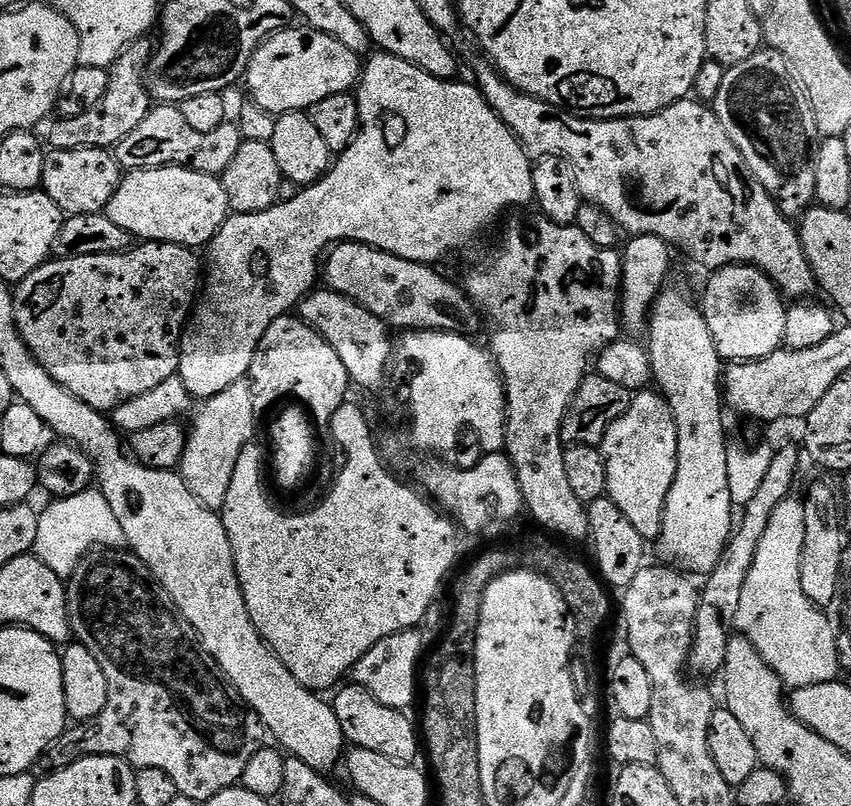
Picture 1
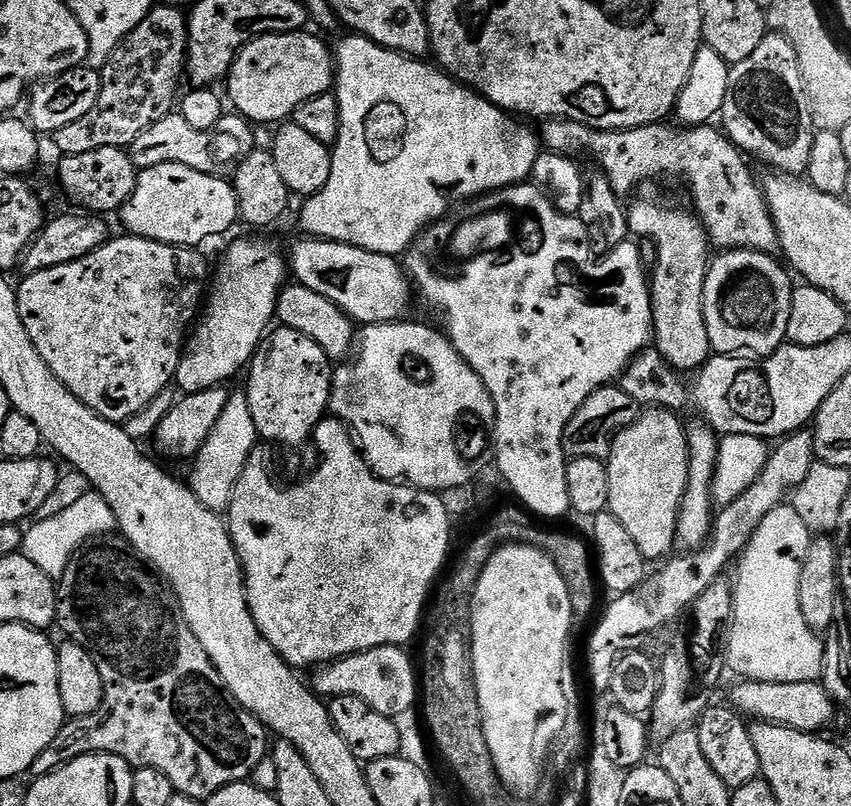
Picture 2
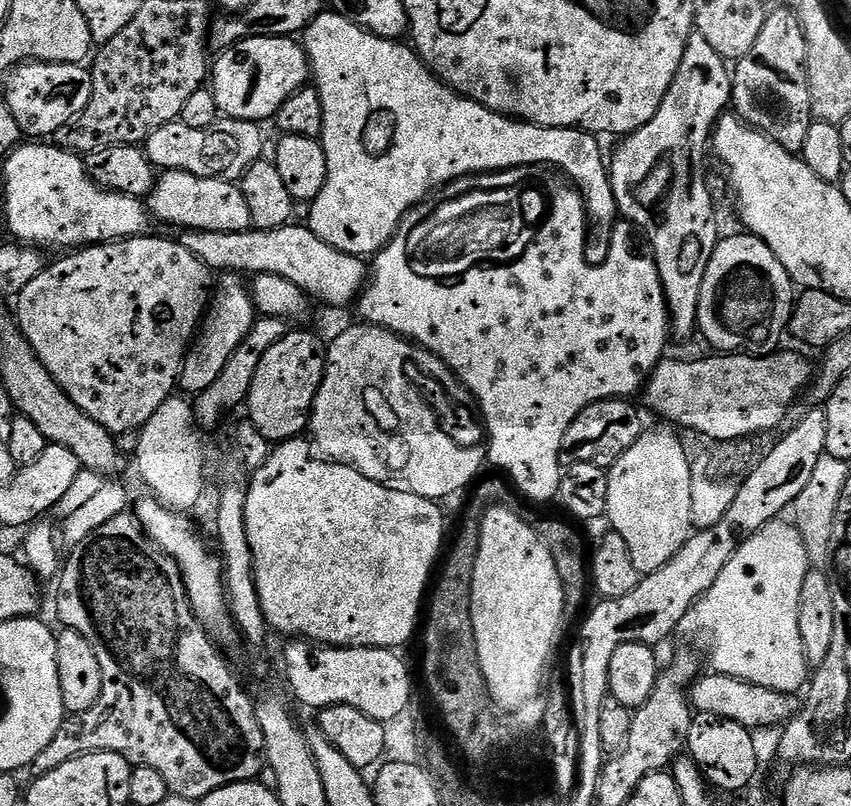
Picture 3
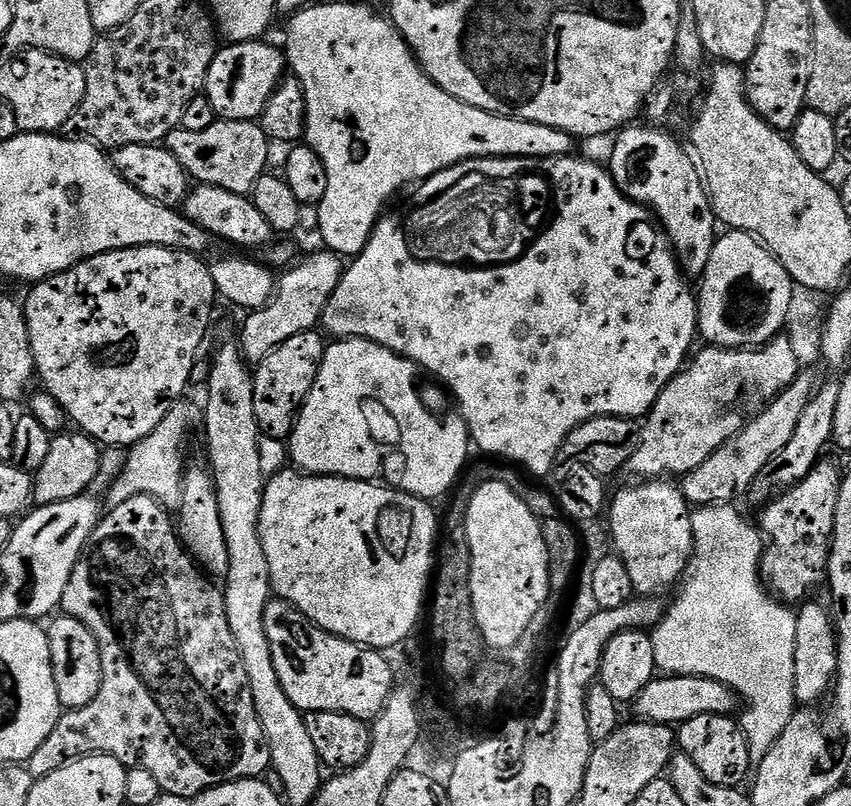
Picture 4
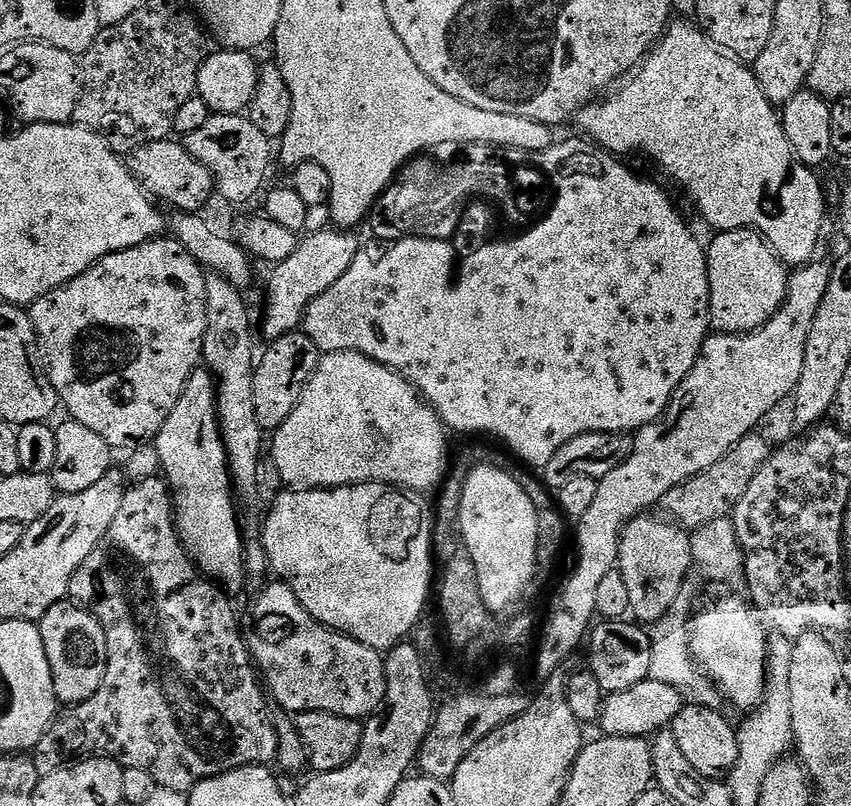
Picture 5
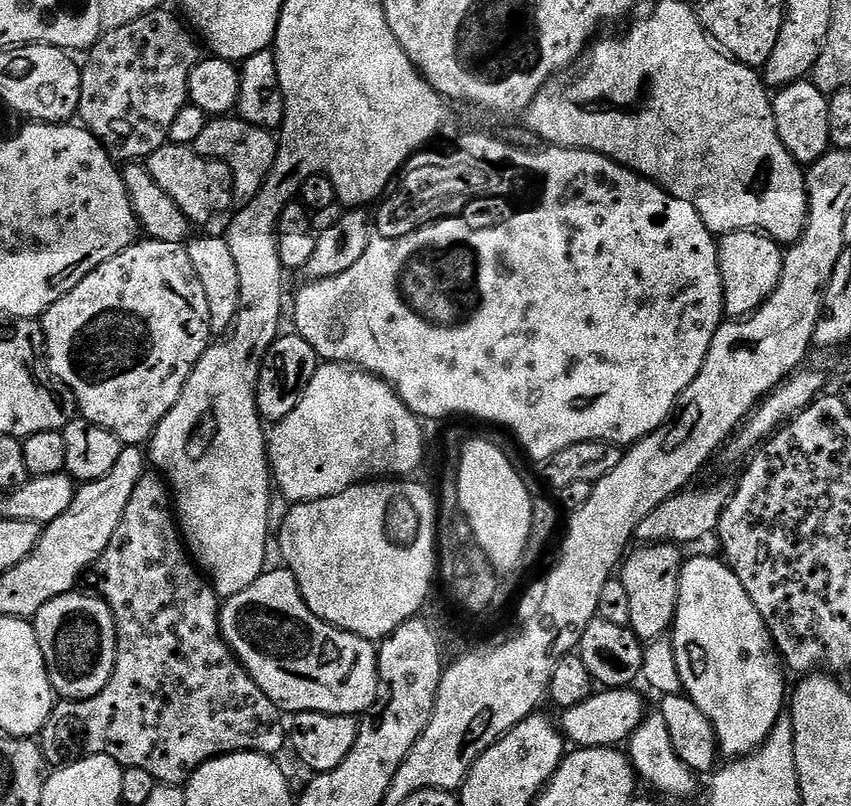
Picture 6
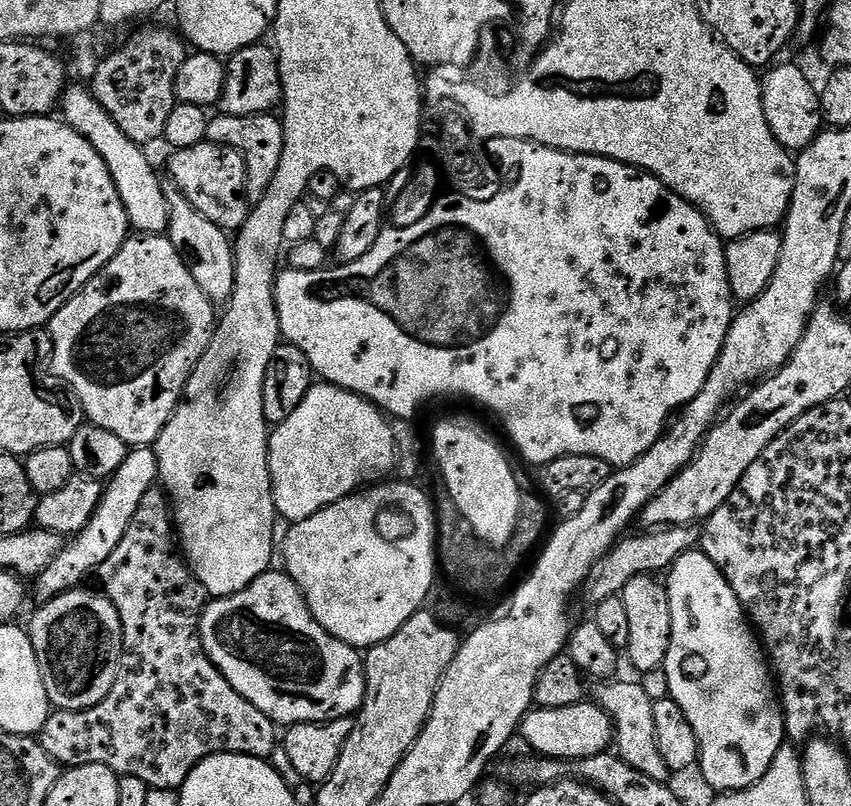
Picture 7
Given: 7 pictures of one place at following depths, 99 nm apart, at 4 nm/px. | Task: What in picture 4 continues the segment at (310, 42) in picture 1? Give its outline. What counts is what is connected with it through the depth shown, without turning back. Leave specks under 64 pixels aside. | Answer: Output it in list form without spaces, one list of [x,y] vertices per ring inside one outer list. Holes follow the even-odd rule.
[[[263,39],[247,40],[241,44],[229,43],[228,48],[221,47],[217,51],[214,62],[210,62],[208,76],[204,79],[203,95],[207,96],[210,106],[214,106],[217,117],[221,120],[251,120],[259,121],[264,112],[266,102],[286,76],[286,57],[279,47],[264,44]]]

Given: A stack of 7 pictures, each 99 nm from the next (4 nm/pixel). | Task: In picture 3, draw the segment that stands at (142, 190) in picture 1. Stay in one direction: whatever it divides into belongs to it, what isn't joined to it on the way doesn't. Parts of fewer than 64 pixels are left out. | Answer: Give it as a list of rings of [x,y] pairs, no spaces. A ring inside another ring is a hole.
[[[161,171],[152,195],[147,197],[146,207],[155,219],[157,216],[162,223],[173,224],[179,230],[246,232],[252,228],[250,206],[246,206],[246,198],[242,198],[240,185],[228,178],[202,178],[189,172]]]

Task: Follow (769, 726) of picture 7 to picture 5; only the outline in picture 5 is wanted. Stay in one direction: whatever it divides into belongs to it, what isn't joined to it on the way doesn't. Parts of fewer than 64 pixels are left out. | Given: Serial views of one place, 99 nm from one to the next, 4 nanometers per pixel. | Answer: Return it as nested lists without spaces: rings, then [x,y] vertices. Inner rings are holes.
[[[728,596],[725,600],[714,601],[700,613],[697,611],[690,620],[688,651],[692,653],[701,673],[707,679],[709,676],[716,680],[721,694],[734,707],[741,708],[744,714],[748,714],[760,707],[760,703],[764,701],[764,692],[768,688],[770,638],[764,634],[766,630],[757,613],[741,600],[736,596]]]

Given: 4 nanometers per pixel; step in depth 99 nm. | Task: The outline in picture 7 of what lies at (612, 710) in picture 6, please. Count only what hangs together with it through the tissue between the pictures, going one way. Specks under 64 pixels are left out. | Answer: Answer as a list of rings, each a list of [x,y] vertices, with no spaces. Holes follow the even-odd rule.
[[[581,702],[561,708],[533,707],[520,723],[519,735],[524,736],[525,742],[536,751],[533,753],[561,762],[575,762],[597,756],[609,751],[614,744],[614,729],[608,709],[595,702]]]

